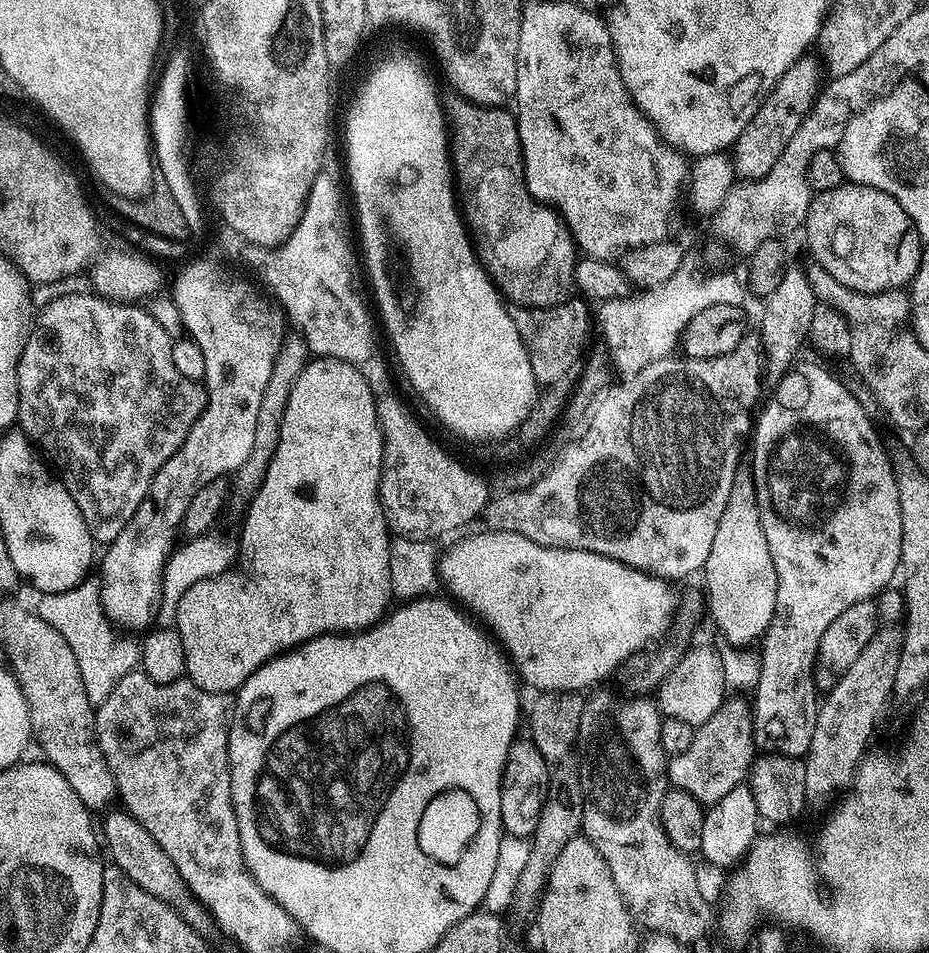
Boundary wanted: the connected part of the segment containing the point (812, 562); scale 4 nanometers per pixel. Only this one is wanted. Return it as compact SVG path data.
M860 424L860 432L856 432L856 440L860 440L860 456L856 458L856 500L840 500L840 496L832 496L832 512L760 512L762 530L765 531L766 543L769 546L770 558L774 562L774 570L777 571L777 602L773 610L773 618L765 629L762 644L764 649L759 649L761 658L760 680L754 689L754 740L757 745L765 749L783 753L784 756L807 756L810 750L810 738L814 738L814 726L816 725L816 709L818 707L818 695L816 696L816 680L812 677L812 671L818 668L818 653L822 634L826 634L826 626L842 614L842 610L850 610L854 602L872 600L880 595L885 588L897 579L900 567L900 555L902 554L902 514L898 510L898 486L896 485L896 474L893 461L888 460L884 453L884 444L876 431L877 425Z

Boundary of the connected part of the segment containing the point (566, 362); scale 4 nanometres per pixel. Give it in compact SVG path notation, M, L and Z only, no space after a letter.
M573 298L549 308L519 306L508 308L510 318L526 346L526 354L530 358L530 370L534 374L537 385L556 384L572 367L575 369L581 363L590 344L588 331L591 328L593 331L594 328L593 321L592 324L588 321L587 306L589 307L583 299Z

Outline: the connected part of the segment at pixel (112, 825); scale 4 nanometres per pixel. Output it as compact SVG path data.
M117 810L107 813L105 816L104 832L102 828L102 836L106 838L106 844L112 858L111 863L118 869L122 870L131 881L142 888L148 894L151 894L160 902L166 902L171 908L179 914L179 917L188 916L188 920L192 920L192 916L207 916L210 912L199 899L197 899L189 887L186 886L185 879L178 871L178 866L174 865L174 860L154 841L153 835L144 828L138 821L129 815L127 811Z

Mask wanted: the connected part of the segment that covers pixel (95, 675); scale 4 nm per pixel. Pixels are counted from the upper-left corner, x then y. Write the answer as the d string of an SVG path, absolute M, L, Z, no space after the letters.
M86 578L68 591L43 593L38 599L37 615L66 639L74 658L78 658L78 669L81 670L82 684L89 702L94 706L100 705L112 693L117 682L139 665L139 647L113 636L114 630L110 624L102 626L106 616L100 605L100 586L95 579Z

